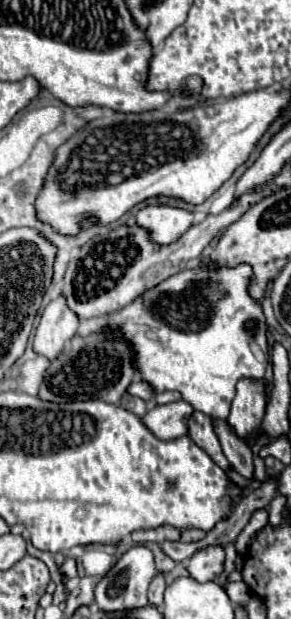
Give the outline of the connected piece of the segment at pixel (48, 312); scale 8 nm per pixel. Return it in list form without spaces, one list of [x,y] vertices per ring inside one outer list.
[[[58,297],[56,301],[48,303],[48,307],[42,313],[40,325],[34,335],[34,351],[54,361],[64,349],[66,341],[70,341],[76,331],[78,317],[68,309],[64,297]]]

